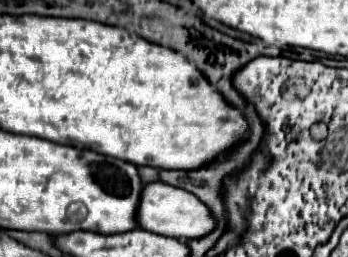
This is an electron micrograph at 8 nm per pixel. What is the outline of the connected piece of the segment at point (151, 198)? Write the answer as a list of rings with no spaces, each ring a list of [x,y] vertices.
[[[148,183],[142,191],[142,201],[138,205],[138,221],[142,229],[156,235],[176,237],[176,239],[202,239],[216,229],[216,219],[210,209],[192,193],[166,183]]]

